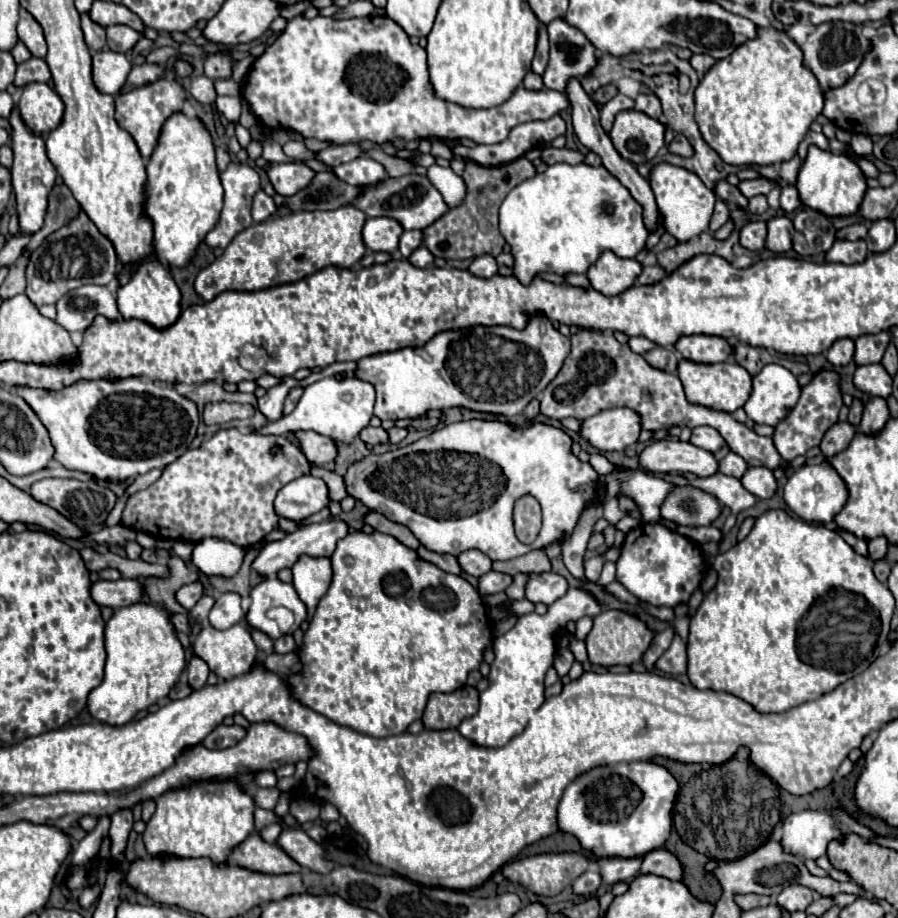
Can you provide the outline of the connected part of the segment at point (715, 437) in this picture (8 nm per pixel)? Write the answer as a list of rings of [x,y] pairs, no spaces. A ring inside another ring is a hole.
[[[711,426],[693,428],[693,434],[691,434],[689,442],[699,446],[699,448],[703,448],[703,450],[707,450],[707,452],[711,452],[711,454],[715,454],[719,448],[725,446],[723,436],[715,428],[711,428]]]

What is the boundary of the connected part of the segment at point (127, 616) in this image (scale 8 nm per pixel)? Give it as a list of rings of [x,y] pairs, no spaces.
[[[133,604],[115,610],[105,628],[107,666],[105,680],[89,694],[89,712],[93,718],[119,726],[129,722],[139,710],[147,710],[159,698],[167,696],[185,668],[185,652],[169,622],[163,606]]]

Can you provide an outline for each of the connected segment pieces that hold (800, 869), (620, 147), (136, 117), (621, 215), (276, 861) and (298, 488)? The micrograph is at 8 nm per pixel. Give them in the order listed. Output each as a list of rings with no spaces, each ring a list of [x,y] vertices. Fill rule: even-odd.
[[[769,840],[767,844],[763,844],[761,848],[757,848],[755,852],[751,852],[745,858],[733,860],[733,862],[719,862],[719,868],[713,870],[713,876],[721,882],[723,886],[723,894],[725,896],[733,896],[733,894],[767,894],[767,896],[777,896],[783,888],[791,886],[791,884],[801,884],[807,886],[815,892],[819,892],[821,896],[835,896],[841,892],[847,894],[859,894],[865,896],[865,892],[855,884],[855,882],[837,882],[831,876],[813,876],[803,858],[793,856],[791,852],[785,852],[781,848],[779,840]]]
[[[619,112],[609,132],[615,150],[631,164],[643,164],[657,156],[665,144],[665,124],[645,116],[645,112]]]
[[[157,80],[153,84],[147,84],[147,86],[141,86],[141,88],[133,88],[129,92],[123,92],[115,98],[115,120],[121,128],[125,128],[139,152],[143,158],[149,158],[155,144],[157,144],[157,138],[159,138],[159,130],[163,126],[163,122],[177,110],[181,110],[181,104],[185,100],[185,92],[183,92],[183,86],[179,80]]]
[[[553,164],[545,172],[515,186],[501,204],[499,230],[511,246],[511,254],[515,256],[513,274],[523,284],[529,284],[531,278],[539,272],[585,274],[589,264],[599,258],[601,250],[611,250],[621,258],[635,258],[645,248],[649,238],[649,228],[645,228],[641,204],[633,200],[631,192],[605,166],[595,168],[589,164]]]
[[[257,808],[255,830],[237,848],[233,848],[231,864],[239,864],[243,868],[249,868],[255,872],[265,872],[265,874],[301,872],[303,868],[279,844],[269,844],[261,838],[261,830],[275,820],[277,818],[273,812]]]
[[[301,476],[293,482],[289,482],[275,498],[275,510],[283,518],[291,520],[303,520],[323,508],[327,508],[331,502],[327,484],[321,478],[315,476]]]

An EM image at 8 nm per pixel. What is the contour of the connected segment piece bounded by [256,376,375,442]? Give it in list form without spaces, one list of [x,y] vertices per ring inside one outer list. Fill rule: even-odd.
[[[355,376],[343,378],[343,380],[323,378],[303,390],[303,396],[292,413],[283,416],[280,420],[269,422],[267,426],[256,432],[263,435],[280,435],[299,430],[313,430],[313,432],[333,438],[335,442],[351,442],[369,424],[369,418],[373,416],[373,404],[375,404],[373,384],[359,380]],[[345,394],[351,394],[349,402],[341,398]]]

